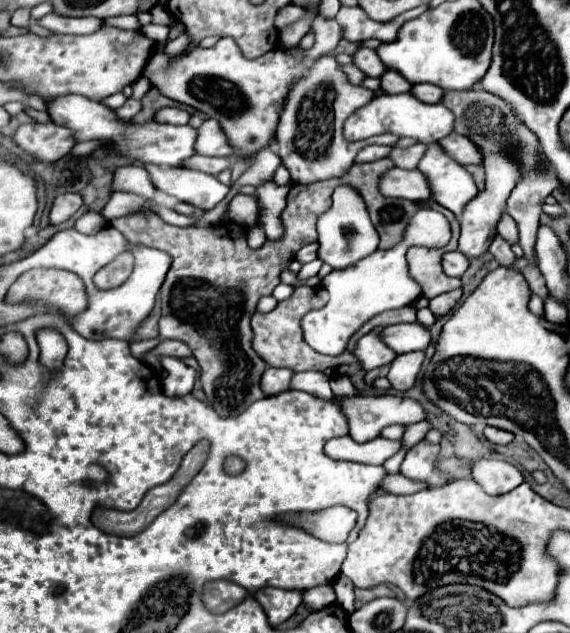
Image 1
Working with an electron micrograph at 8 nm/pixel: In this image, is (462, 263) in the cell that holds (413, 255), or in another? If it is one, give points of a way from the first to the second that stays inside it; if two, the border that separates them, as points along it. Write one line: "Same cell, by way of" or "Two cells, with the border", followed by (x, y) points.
Two cells, with the border (457, 249), (456, 251), (448, 252), (443, 257), (442, 266), (443, 271), (446, 273), (446, 276), (461, 278)

